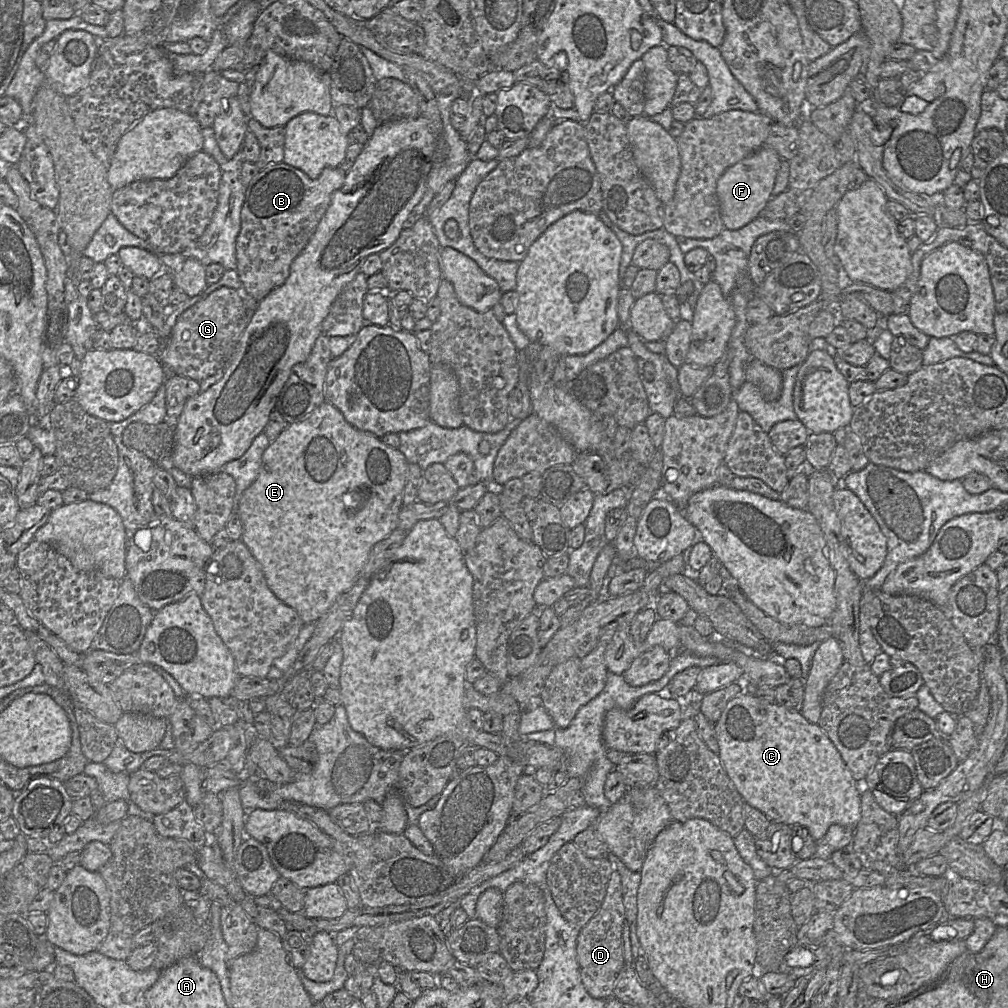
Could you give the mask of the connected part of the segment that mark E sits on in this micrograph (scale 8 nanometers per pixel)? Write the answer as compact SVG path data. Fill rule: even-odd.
M326 401L302 421L288 424L265 449L258 476L243 492L238 504L237 514L242 522L240 540L261 565L269 589L280 601L293 608L304 624L315 623L341 594L351 589L360 577L360 572L374 545L398 528L398 514L403 506L402 497L407 480L407 468L408 462L398 449L388 447L372 433L355 429L346 422L338 409Z

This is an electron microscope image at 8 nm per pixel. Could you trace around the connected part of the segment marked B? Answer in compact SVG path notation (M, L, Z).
M286 163L271 164L261 169L247 186L241 210L241 230L236 240L237 268L242 288L257 301L287 280L295 258L304 250L327 211L332 193L344 184L346 172L339 167L325 167L320 176L311 179L302 170Z

